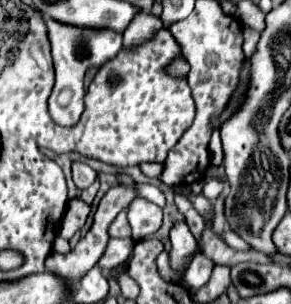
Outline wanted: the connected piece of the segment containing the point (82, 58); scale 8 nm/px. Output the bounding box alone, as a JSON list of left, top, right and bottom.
[47,19,121,127]

